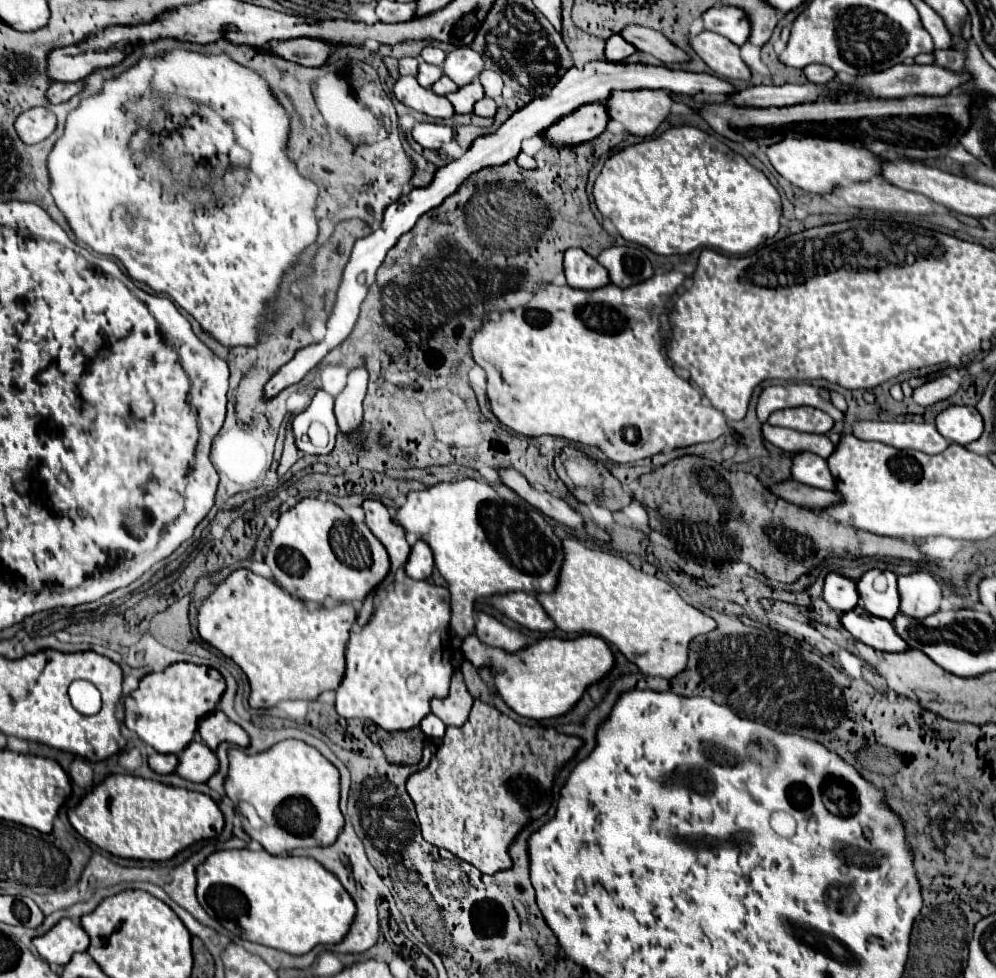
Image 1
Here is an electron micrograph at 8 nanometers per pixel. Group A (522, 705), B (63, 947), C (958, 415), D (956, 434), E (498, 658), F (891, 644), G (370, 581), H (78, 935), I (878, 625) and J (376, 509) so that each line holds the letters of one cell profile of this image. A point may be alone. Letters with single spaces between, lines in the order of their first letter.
A E
B H
C D
F I
G
J

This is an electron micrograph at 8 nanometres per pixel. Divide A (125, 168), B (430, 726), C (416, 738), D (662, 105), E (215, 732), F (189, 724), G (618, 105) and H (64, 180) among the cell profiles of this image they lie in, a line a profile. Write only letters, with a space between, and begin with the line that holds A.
A H
B
C
D G
E
F

